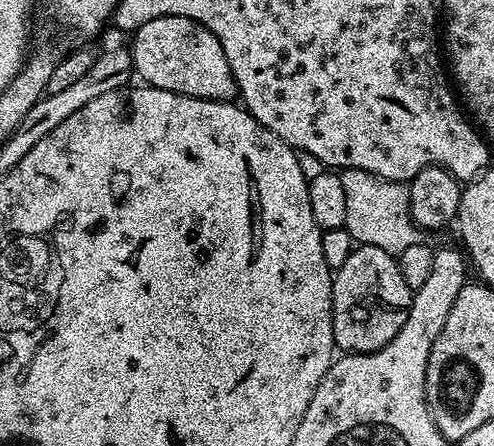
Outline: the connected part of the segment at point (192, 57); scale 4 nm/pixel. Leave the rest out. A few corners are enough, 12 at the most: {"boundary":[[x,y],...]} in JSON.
{"boundary":[[164,16],[132,33],[138,81],[191,98],[238,95],[219,38]]}

